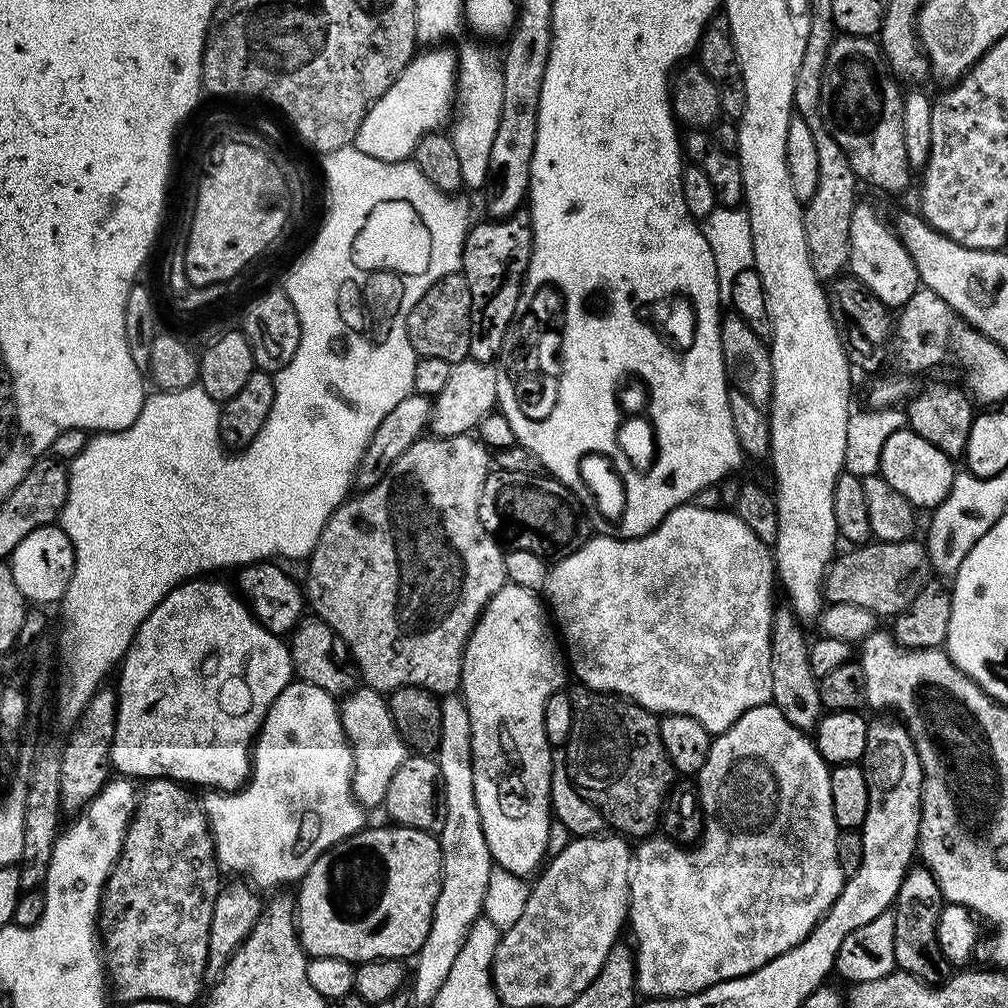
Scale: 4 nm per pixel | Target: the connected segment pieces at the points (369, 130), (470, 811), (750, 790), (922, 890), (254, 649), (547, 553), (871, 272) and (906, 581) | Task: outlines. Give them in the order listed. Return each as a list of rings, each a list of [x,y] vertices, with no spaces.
[[[436,46],[413,56],[394,86],[390,86],[382,98],[375,100],[365,114],[354,141],[355,148],[362,154],[370,154],[370,158],[386,162],[409,159],[420,139],[429,132],[437,131],[440,123],[449,119],[457,77],[457,57],[451,56],[444,46]]]
[[[449,694],[440,700],[442,710],[442,738],[434,759],[440,768],[440,782],[446,798],[446,822],[438,833],[442,850],[442,878],[438,890],[438,902],[430,922],[430,934],[422,942],[414,957],[416,977],[412,980],[413,1003],[431,1005],[442,986],[468,931],[481,915],[486,898],[486,882],[492,880],[494,861],[490,846],[486,846],[486,834],[482,834],[482,818],[478,815],[478,802],[474,798],[474,766],[472,765],[472,739],[470,738],[470,714],[464,705],[463,695]]]
[[[769,702],[746,710],[738,722],[719,733],[706,754],[706,766],[698,774],[698,795],[700,808],[704,812],[704,833],[695,846],[681,846],[667,838],[644,838],[635,845],[632,865],[632,882],[628,886],[628,918],[632,936],[640,940],[634,944],[636,957],[636,986],[644,998],[667,998],[670,996],[693,996],[723,980],[733,980],[756,972],[766,962],[786,954],[798,946],[814,930],[814,926],[834,906],[845,882],[842,866],[838,866],[838,838],[841,829],[834,818],[834,802],[830,802],[830,766],[817,750],[813,737],[786,722],[782,710]]]
[[[913,866],[902,878],[902,886],[896,895],[892,917],[894,918],[894,958],[901,972],[908,972],[925,980],[927,984],[943,984],[953,975],[953,965],[942,954],[938,942],[938,918],[945,906],[938,882],[929,868]]]
[[[196,578],[191,582],[185,582],[177,586],[173,592],[165,598],[155,610],[142,622],[142,626],[136,631],[136,637],[128,647],[128,652],[118,665],[120,672],[120,684],[116,689],[116,725],[114,736],[110,746],[109,761],[113,769],[116,768],[121,777],[137,778],[163,778],[175,780],[185,786],[201,784],[204,790],[217,792],[235,792],[248,783],[250,775],[250,749],[257,739],[260,725],[270,709],[281,699],[280,695],[288,688],[288,683],[294,680],[292,670],[292,655],[288,652],[288,645],[281,637],[268,632],[252,615],[252,609],[231,587],[212,580],[216,578]]]
[[[510,470],[489,471],[478,506],[482,526],[486,526],[488,533],[501,545],[509,549],[530,550],[530,554],[543,556],[549,562],[574,554],[574,550],[592,539],[594,524],[588,521],[584,512],[587,511],[580,499],[551,476],[514,474]]]
[[[857,203],[854,214],[850,214],[850,254],[848,268],[868,290],[876,295],[891,310],[899,310],[911,298],[920,284],[914,262],[896,237],[893,225],[880,217],[880,212],[872,204]]]
[[[876,540],[849,547],[845,556],[837,555],[828,565],[828,574],[824,577],[825,597],[834,604],[850,602],[863,606],[880,618],[900,615],[914,602],[930,578],[928,552],[925,543],[918,540],[896,543]]]

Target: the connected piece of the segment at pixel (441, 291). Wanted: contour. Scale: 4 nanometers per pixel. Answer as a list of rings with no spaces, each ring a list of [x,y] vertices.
[[[463,271],[451,272],[438,278],[438,282],[434,282],[434,286],[430,286],[430,290],[418,298],[414,310],[410,310],[408,315],[408,337],[417,357],[442,358],[442,362],[450,362],[453,366],[463,365],[472,350],[471,309],[470,286]]]

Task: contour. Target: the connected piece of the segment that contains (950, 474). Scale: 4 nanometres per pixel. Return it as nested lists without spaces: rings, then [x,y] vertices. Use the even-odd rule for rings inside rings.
[[[904,427],[886,439],[881,452],[878,475],[890,482],[890,486],[894,486],[894,490],[898,490],[902,498],[910,501],[913,508],[933,510],[950,494],[958,471],[957,465],[952,464],[955,464],[953,457],[938,450],[938,446],[931,442],[926,442],[926,438],[922,438],[911,428]]]

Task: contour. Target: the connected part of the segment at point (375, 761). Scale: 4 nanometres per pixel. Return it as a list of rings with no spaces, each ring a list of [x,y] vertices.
[[[357,686],[339,701],[338,707],[344,733],[352,747],[352,794],[360,803],[361,808],[365,810],[379,809],[383,805],[384,795],[390,786],[390,778],[394,778],[394,770],[398,770],[398,766],[402,766],[402,762],[410,755],[410,749],[394,726],[394,718],[388,709],[385,693],[377,692],[375,688]]]

